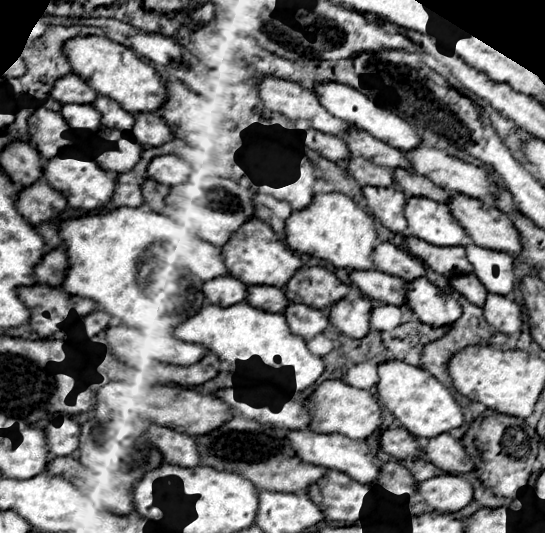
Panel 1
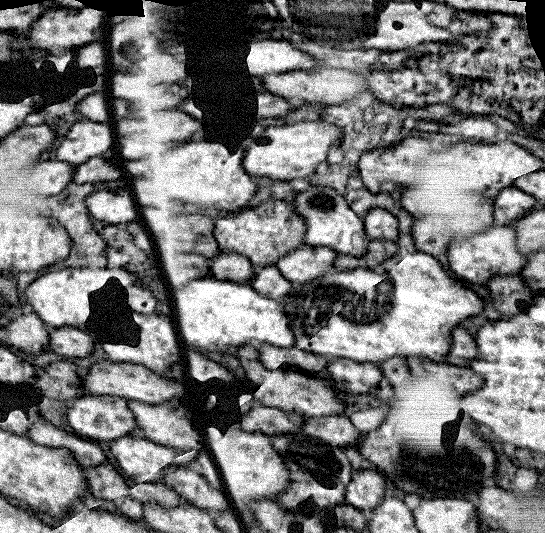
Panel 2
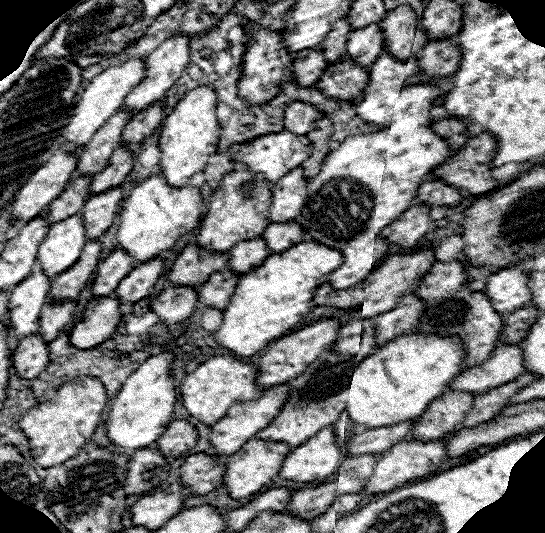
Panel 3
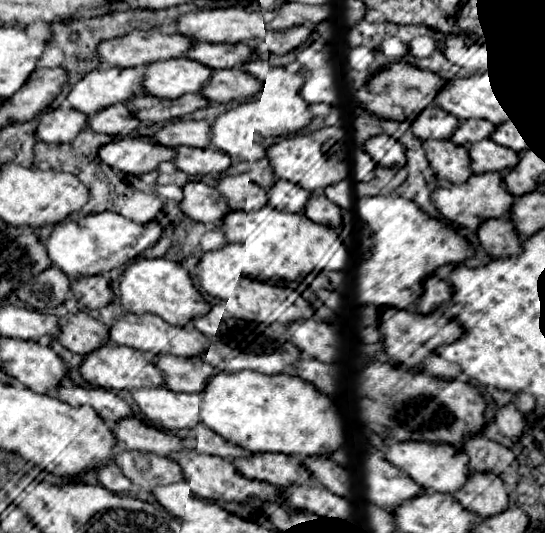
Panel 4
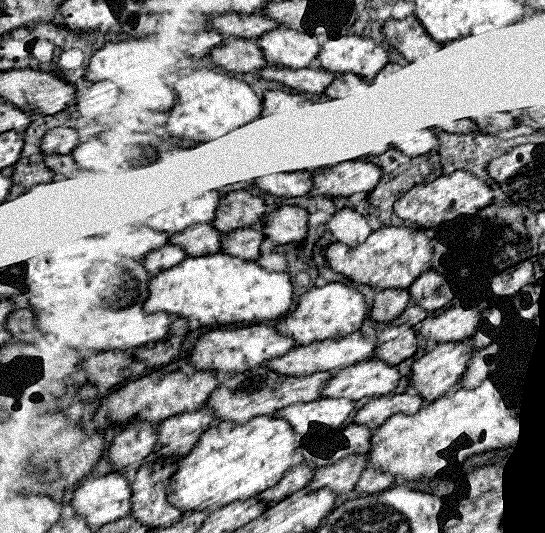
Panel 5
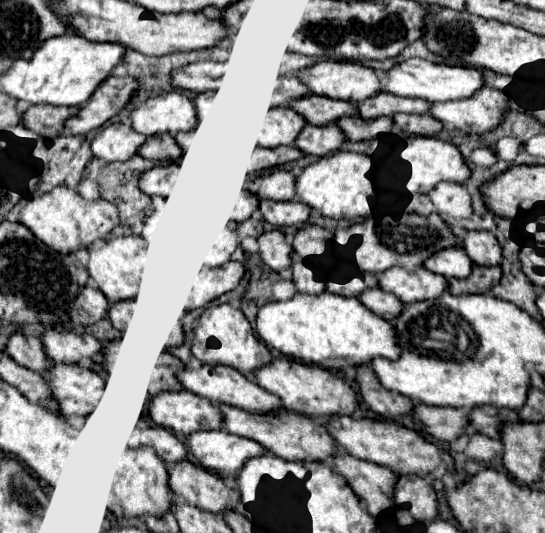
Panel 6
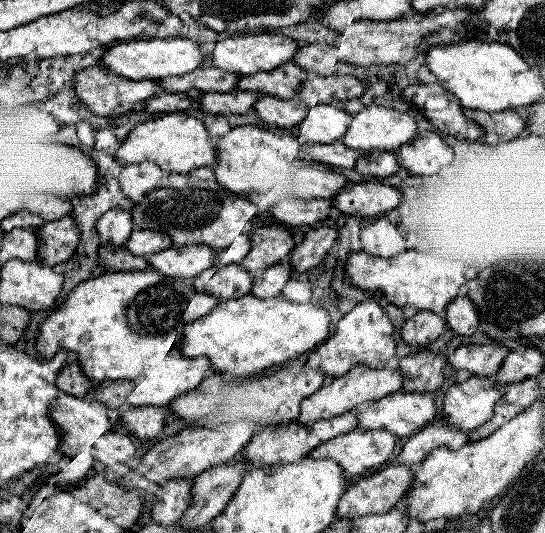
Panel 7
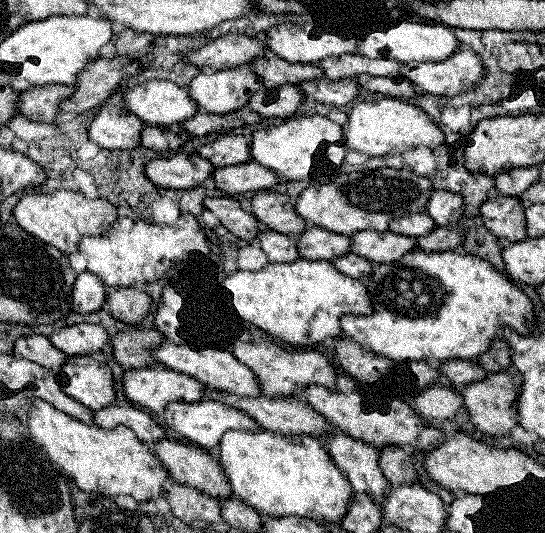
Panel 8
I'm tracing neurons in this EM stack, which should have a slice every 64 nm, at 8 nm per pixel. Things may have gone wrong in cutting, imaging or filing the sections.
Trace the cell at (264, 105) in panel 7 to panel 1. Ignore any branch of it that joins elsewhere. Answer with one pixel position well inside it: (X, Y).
(385, 205)

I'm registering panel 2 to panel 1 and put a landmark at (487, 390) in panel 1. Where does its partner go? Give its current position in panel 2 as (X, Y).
(14, 252)

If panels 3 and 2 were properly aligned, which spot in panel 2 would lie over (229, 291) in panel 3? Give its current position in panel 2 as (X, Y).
(197, 279)

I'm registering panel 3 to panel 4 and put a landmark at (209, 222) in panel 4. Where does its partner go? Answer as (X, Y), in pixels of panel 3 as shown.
(200, 306)

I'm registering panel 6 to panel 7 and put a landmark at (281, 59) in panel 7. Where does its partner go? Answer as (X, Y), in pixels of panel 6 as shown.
(328, 89)

